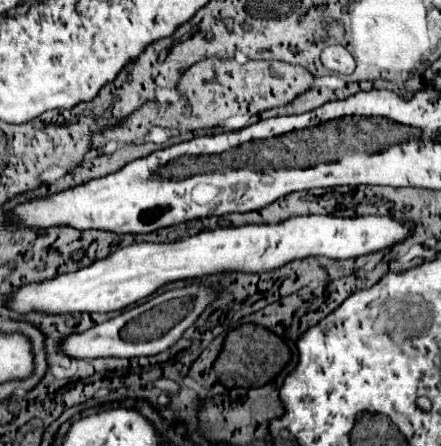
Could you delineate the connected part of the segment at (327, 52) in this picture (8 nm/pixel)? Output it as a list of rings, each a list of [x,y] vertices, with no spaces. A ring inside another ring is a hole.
[[[327,46],[321,52],[321,64],[337,74],[351,74],[355,70],[353,56],[343,46]]]

